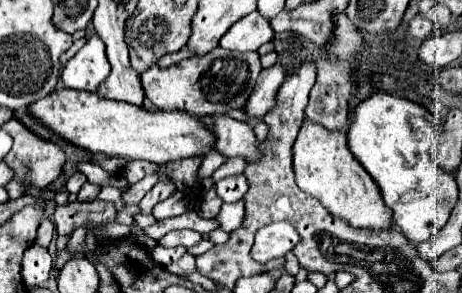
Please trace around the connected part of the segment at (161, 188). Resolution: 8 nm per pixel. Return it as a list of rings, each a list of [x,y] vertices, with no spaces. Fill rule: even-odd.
[[[158,174],[158,182],[154,184],[154,188],[140,200],[140,206],[142,206],[142,214],[150,214],[152,206],[160,200],[166,200],[170,194],[176,192],[176,186],[170,178],[170,174]]]

